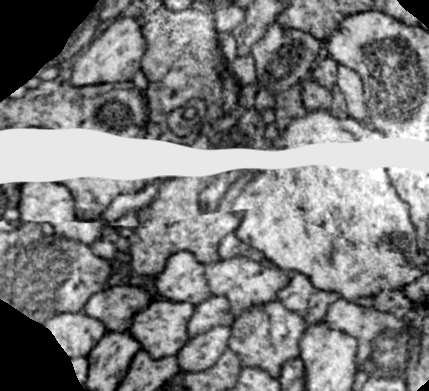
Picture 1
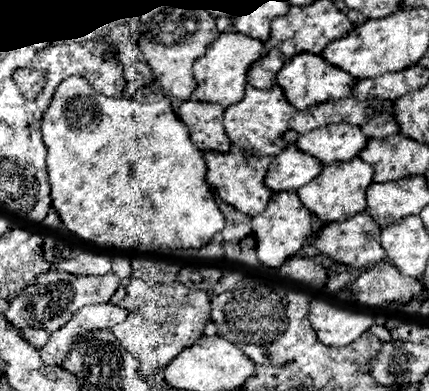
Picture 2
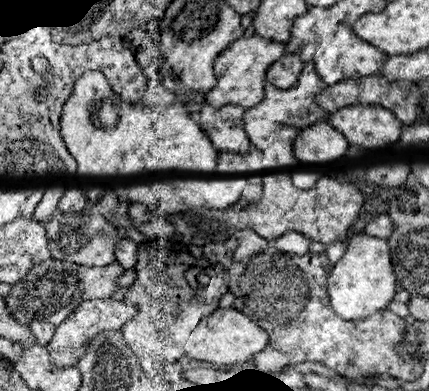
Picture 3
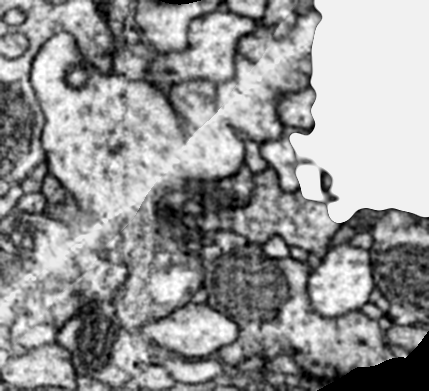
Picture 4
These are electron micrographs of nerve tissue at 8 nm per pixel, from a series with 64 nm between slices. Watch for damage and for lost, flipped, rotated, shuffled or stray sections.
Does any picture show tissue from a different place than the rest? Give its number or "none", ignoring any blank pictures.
none

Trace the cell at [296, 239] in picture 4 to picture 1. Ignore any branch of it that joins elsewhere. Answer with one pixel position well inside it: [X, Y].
[202, 222]

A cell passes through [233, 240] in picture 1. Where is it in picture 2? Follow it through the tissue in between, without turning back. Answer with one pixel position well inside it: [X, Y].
[237, 225]

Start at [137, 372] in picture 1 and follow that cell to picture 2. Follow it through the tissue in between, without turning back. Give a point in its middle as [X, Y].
[397, 158]

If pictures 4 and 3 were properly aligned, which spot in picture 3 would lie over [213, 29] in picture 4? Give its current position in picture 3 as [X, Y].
[239, 58]

